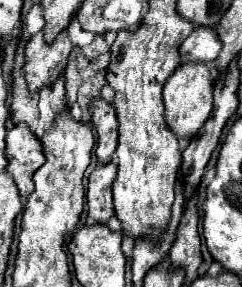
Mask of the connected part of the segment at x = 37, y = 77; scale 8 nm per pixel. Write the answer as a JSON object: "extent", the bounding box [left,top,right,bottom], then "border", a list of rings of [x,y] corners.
{"extent":[24,30,72,92],"border":[[[62,30],[52,44],[44,44],[42,32],[34,34],[24,48],[24,58],[26,58],[24,78],[28,90],[36,92],[56,82],[56,78],[62,74],[62,70],[68,64],[70,52],[72,52],[72,40],[68,38],[66,30]]]}

